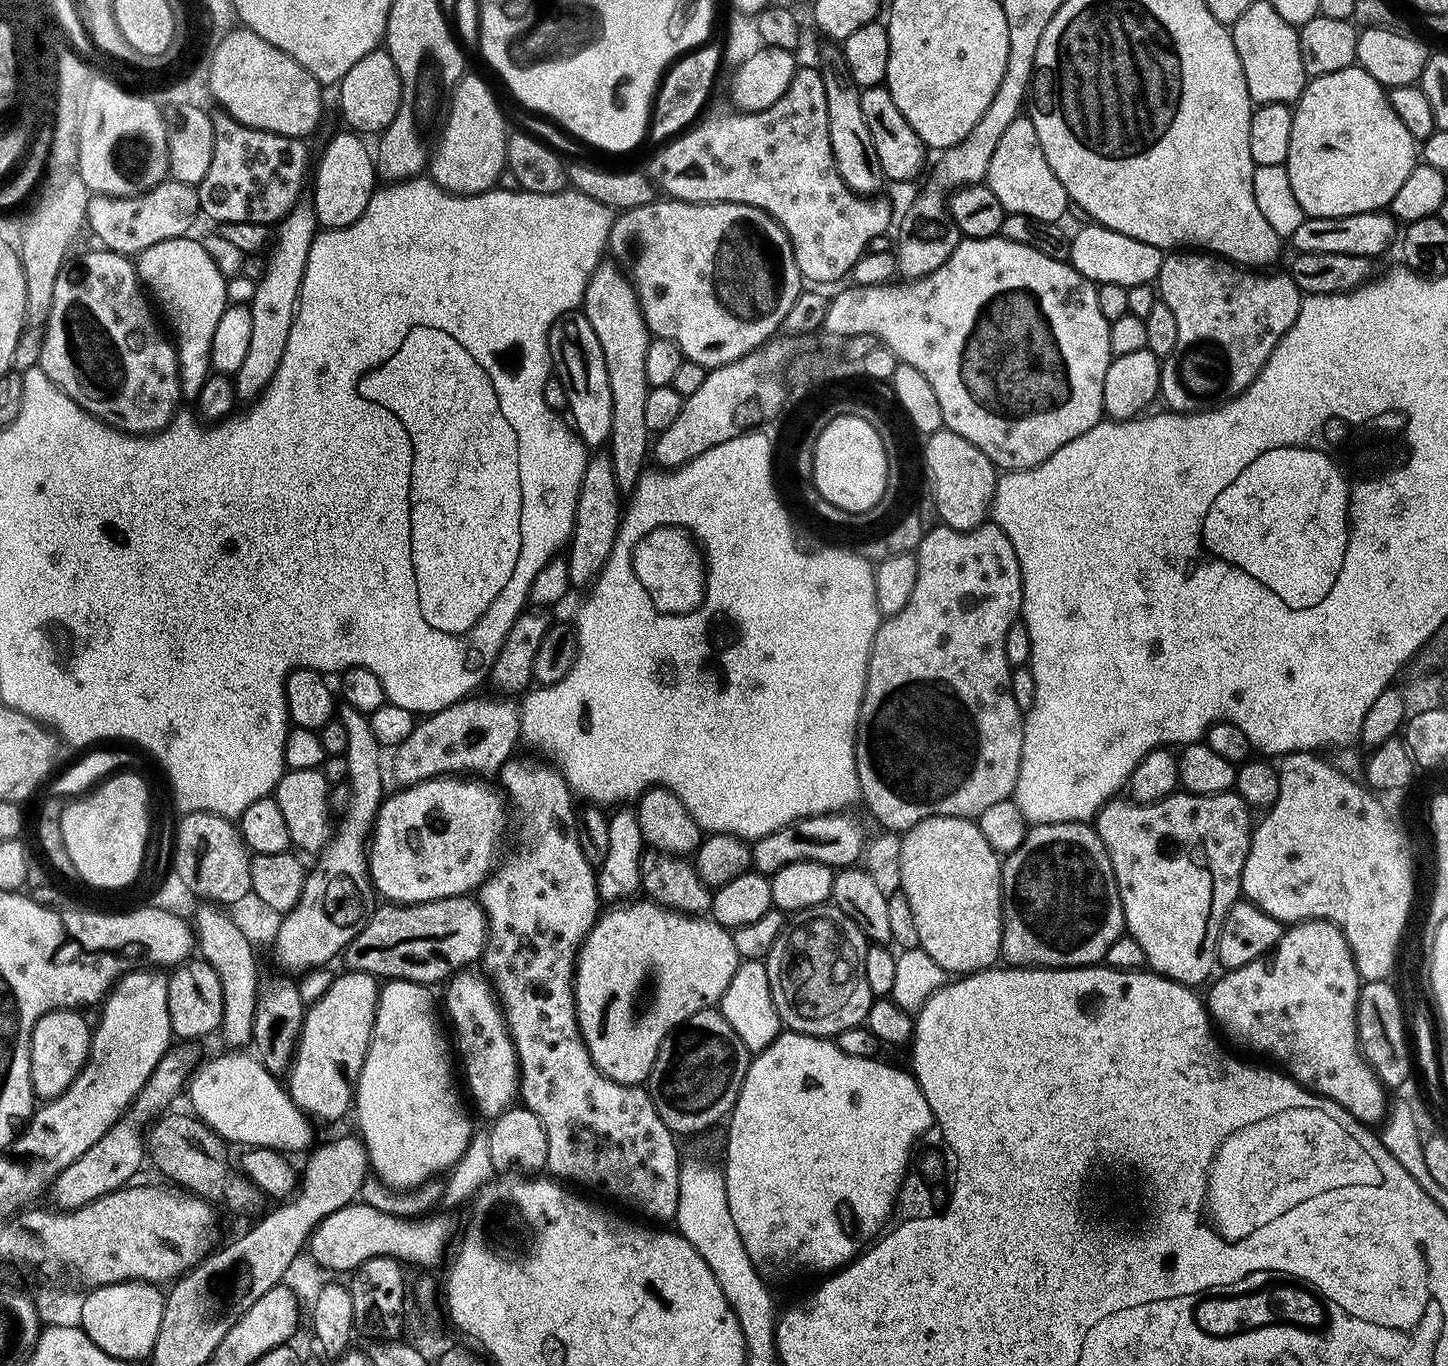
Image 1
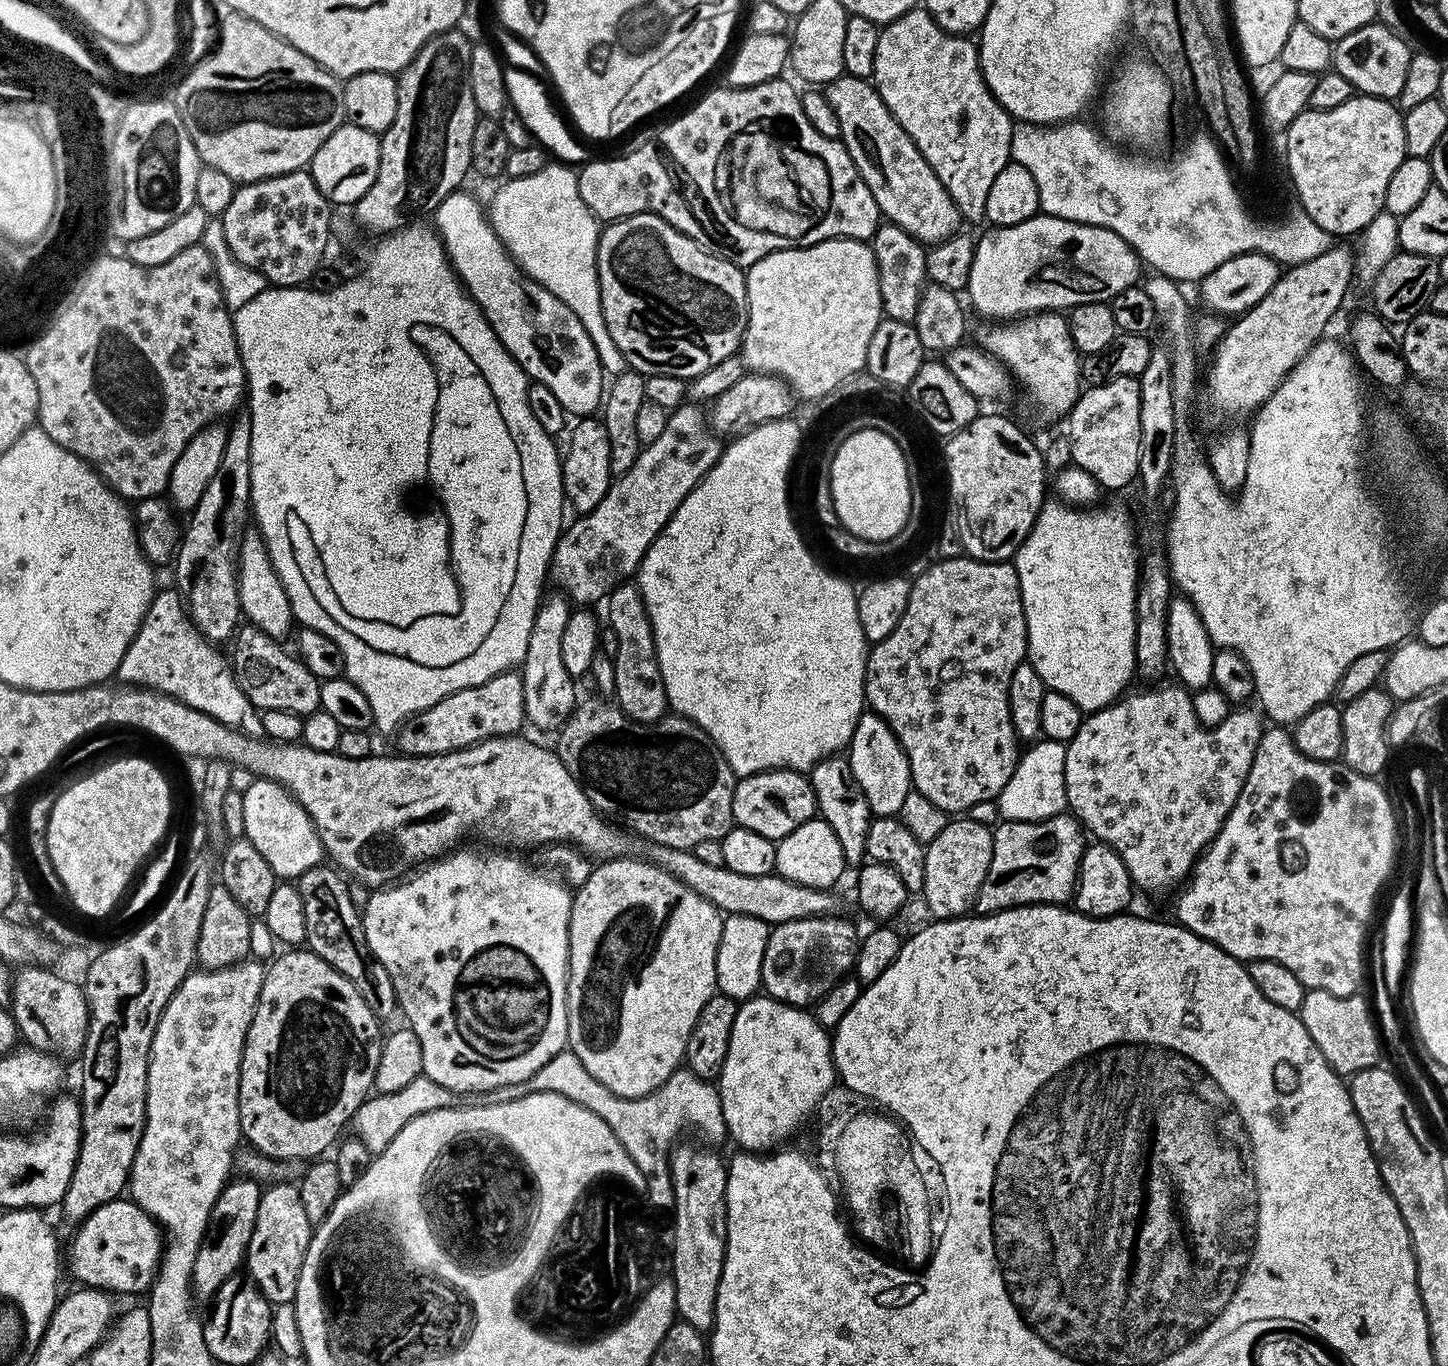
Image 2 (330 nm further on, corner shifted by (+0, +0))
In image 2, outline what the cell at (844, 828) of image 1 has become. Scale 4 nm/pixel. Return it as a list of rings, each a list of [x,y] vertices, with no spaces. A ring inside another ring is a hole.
[[[865,710],[858,718],[858,726],[852,735],[852,743],[846,749],[846,759],[856,785],[866,794],[873,817],[899,817],[906,796],[912,787],[910,762],[888,723],[877,712]]]

